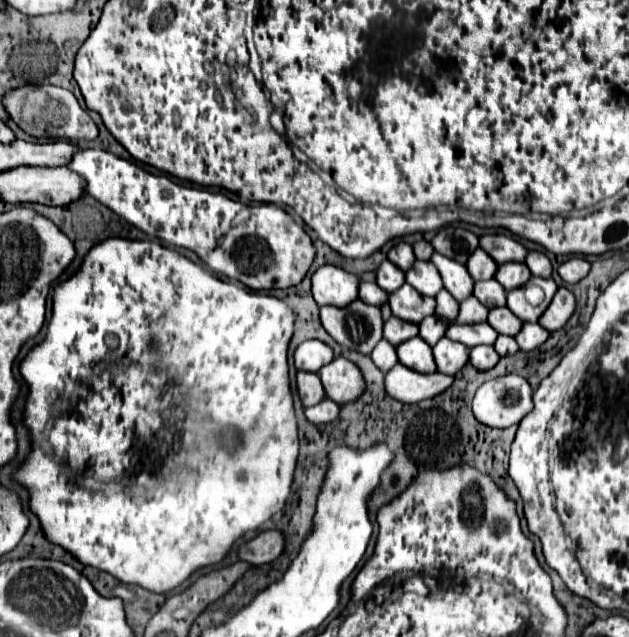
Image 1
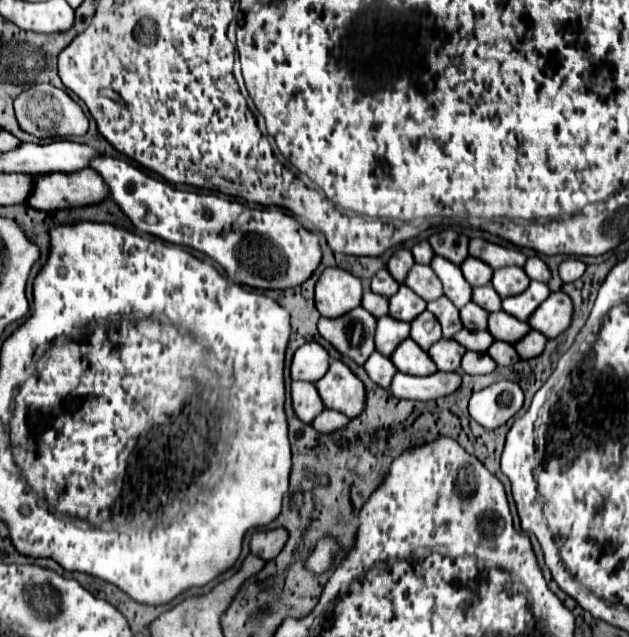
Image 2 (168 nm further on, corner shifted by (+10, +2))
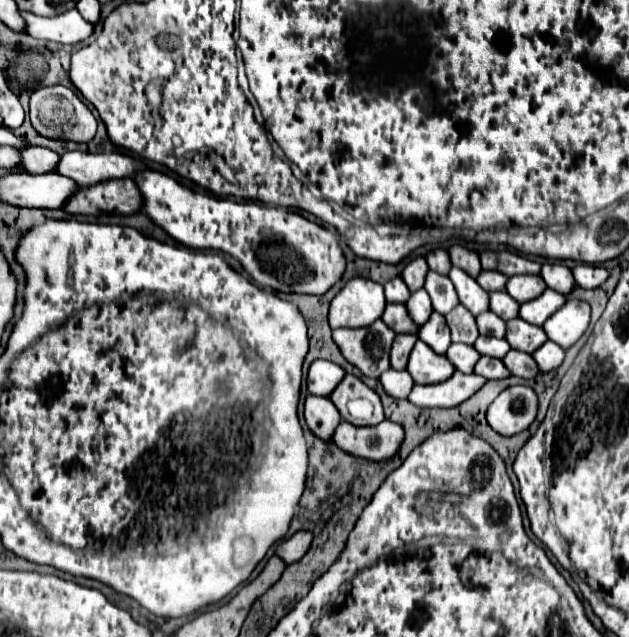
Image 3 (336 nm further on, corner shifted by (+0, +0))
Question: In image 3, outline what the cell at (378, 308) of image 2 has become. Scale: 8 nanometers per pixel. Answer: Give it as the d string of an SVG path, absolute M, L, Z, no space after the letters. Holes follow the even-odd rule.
M387 305L385 311L383 311L383 317L387 327L391 327L395 333L413 333L417 335L419 333L419 325L415 325L415 321L409 317L405 305Z

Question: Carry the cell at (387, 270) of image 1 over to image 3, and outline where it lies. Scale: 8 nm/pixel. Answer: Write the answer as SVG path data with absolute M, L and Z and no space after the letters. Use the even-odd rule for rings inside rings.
M395 277L391 281L385 283L385 297L387 297L387 303L407 303L411 291L407 289L405 281L401 277Z

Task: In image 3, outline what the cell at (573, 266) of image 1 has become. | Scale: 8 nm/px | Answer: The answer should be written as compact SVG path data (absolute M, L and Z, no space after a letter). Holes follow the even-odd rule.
M577 265L573 269L573 277L575 277L577 285L583 289L597 289L599 285L603 285L607 281L609 271L601 265Z

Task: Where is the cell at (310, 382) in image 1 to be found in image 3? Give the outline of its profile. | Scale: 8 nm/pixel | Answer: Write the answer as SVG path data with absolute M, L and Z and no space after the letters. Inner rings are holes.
M309 395L305 399L305 421L319 439L331 441L335 427L341 423L341 415L331 399Z

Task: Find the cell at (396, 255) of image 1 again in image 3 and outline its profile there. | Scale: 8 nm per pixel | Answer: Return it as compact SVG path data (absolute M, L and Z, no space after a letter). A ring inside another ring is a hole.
M417 257L417 259L413 259L413 261L403 269L401 277L403 277L405 285L407 285L411 291L419 291L419 289L423 287L423 283L425 283L427 271L429 271L427 261L425 261L423 257Z

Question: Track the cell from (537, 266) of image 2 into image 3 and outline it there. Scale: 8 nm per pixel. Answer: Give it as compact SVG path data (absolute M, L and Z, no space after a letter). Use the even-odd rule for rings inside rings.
M545 263L541 271L543 281L547 283L549 289L559 291L561 295L569 295L575 289L575 279L571 275L571 269L559 263Z

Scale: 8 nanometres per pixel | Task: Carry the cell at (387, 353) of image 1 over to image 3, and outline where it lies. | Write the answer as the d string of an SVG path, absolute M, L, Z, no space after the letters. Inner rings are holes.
M387 369L379 381L383 383L383 389L395 399L407 399L411 387L415 385L415 381L407 371L395 371L395 369Z

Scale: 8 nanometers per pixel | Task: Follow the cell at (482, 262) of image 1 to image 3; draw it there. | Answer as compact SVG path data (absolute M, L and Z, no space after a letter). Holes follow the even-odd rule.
M481 271L481 275L477 277L477 283L479 283L485 291L493 293L493 291L505 289L507 279L509 279L509 277L503 275L503 273L499 273L499 271Z

